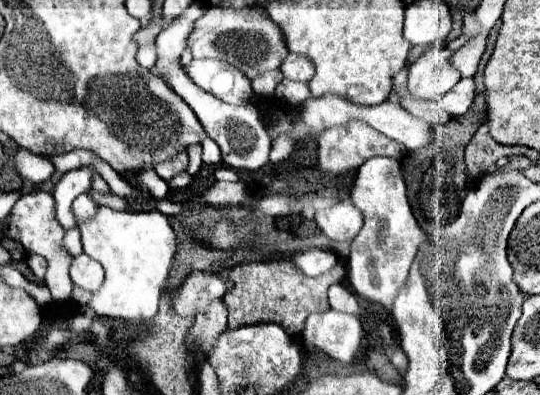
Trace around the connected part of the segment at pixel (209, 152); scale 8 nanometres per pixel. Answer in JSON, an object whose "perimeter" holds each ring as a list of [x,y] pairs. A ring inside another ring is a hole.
{"perimeter":[[[203,137],[203,163],[207,163],[207,165],[221,163],[219,147],[217,147],[215,141],[211,141],[209,137]]]}

